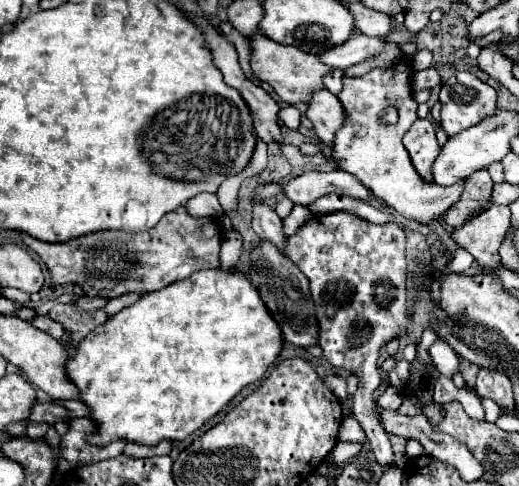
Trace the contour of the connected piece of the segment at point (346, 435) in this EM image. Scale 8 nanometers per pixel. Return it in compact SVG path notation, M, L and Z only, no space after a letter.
M345 417L343 425L339 429L339 441L353 441L353 443L365 443L365 433L361 433L361 425L355 417Z

